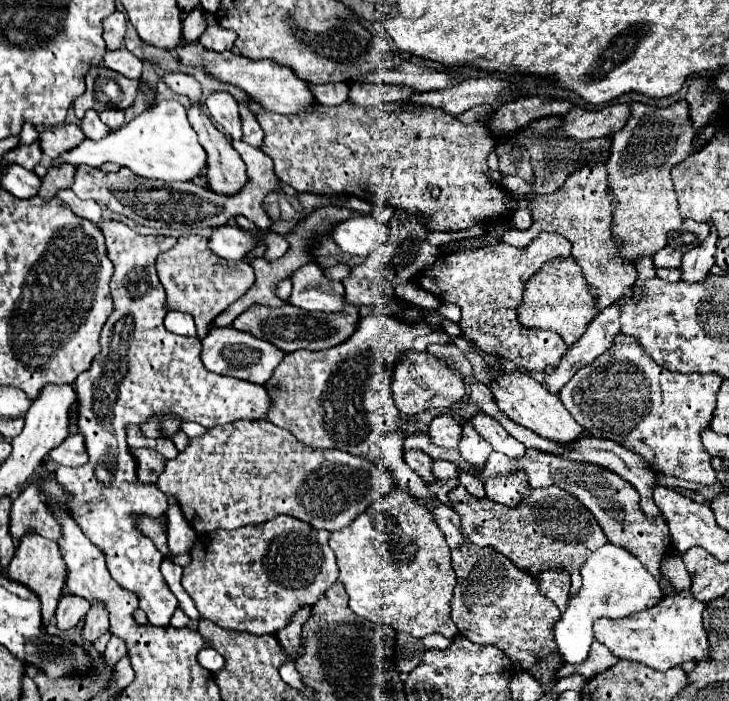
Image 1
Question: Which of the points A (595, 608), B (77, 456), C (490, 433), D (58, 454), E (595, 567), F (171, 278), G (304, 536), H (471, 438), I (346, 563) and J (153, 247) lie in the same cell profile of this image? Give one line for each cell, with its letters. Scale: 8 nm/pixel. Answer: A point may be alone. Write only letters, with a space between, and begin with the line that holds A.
A E
B D
C
F
G
H
I
J

